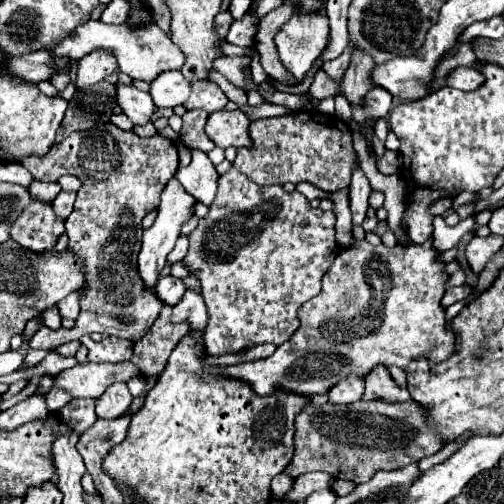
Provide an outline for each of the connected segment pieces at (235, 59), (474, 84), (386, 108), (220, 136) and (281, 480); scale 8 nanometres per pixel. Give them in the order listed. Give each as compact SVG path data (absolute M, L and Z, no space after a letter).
M222 56L216 58L214 68L222 72L234 86L246 88L246 70L250 70L248 56Z
M458 66L454 68L448 78L446 78L446 84L450 88L458 88L458 90L464 90L464 92L470 92L470 90L476 90L480 84L484 82L484 76L474 70L474 68L466 68L466 66Z
M378 86L366 94L364 106L352 110L352 118L358 124L362 124L368 118L384 118L390 112L390 106L392 106L392 94L388 94L388 90Z
M218 110L208 116L206 134L220 148L228 148L228 146L242 148L242 146L250 146L252 142L248 134L248 126L250 120L240 110L232 110L232 112Z
M278 474L274 480L272 480L272 496L276 500L284 498L284 494L288 494L288 490L292 490L292 480L294 478L288 478L288 474Z

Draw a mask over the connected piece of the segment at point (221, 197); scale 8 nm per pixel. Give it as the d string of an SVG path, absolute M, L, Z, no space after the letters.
M236 168L220 176L210 214L188 236L190 250L184 258L184 264L202 282L202 294L210 312L204 332L204 344L210 356L244 352L264 342L280 346L292 336L300 324L296 318L298 308L320 292L320 280L336 258L334 224L334 212L312 210L308 198L298 190L284 192L282 186L258 186Z

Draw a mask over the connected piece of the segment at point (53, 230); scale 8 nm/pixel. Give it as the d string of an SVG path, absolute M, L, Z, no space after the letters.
M34 200L34 206L28 206L16 224L10 230L12 240L32 252L48 252L54 248L58 236L64 232L64 220L54 214L50 204Z

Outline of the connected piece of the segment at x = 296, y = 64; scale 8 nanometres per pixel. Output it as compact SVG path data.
M296 14L282 26L280 34L276 34L280 60L298 82L324 50L328 30L328 18L318 14Z

